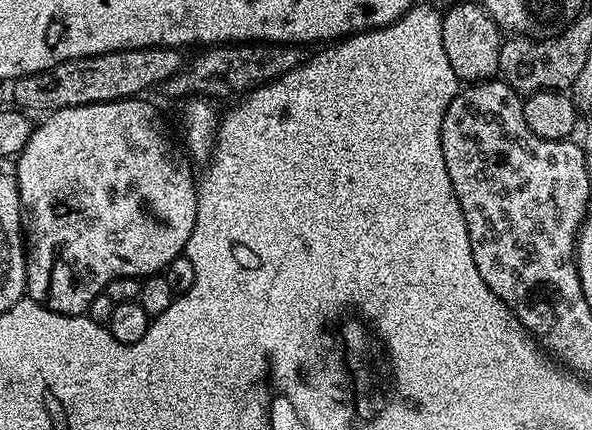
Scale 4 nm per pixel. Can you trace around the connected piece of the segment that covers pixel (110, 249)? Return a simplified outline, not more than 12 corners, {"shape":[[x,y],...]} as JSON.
{"shape":[[146,98],[49,113],[16,157],[25,295],[65,316],[199,185]]}

